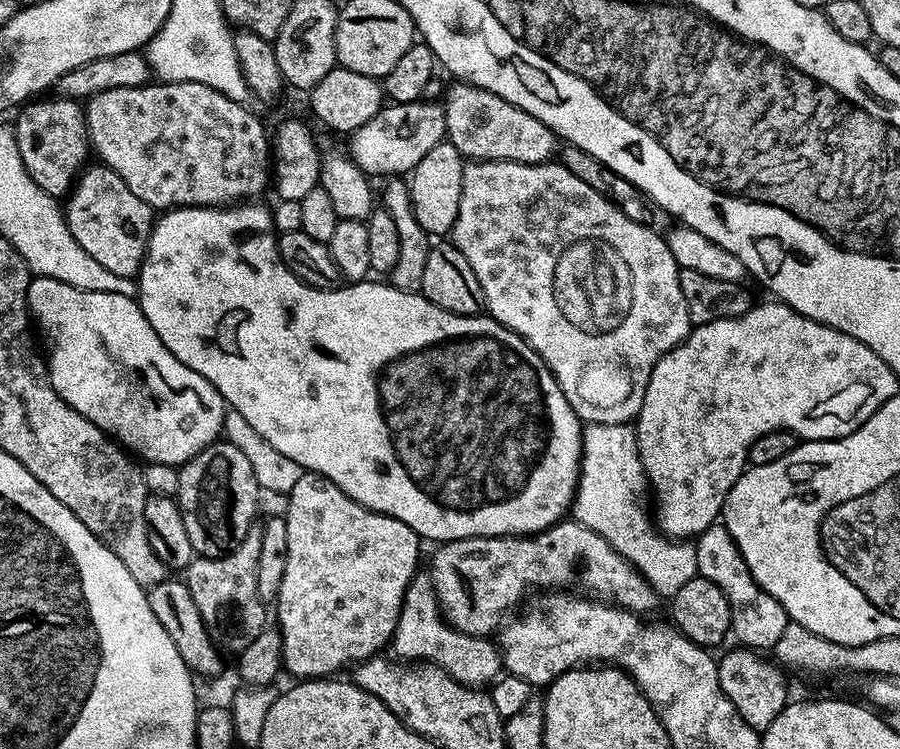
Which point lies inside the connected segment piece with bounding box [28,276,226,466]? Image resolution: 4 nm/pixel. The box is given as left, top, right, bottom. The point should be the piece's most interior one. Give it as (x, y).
(107, 362)

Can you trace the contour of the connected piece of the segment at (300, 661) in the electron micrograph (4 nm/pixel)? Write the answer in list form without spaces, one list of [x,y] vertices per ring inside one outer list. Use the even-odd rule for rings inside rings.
[[[306,472],[302,478],[298,478],[298,483],[294,485],[294,490],[286,493],[288,500],[288,512],[283,513],[286,522],[286,574],[282,574],[282,586],[278,590],[274,607],[276,607],[276,620],[278,631],[282,638],[282,654],[284,662],[282,665],[285,673],[296,676],[292,678],[332,678],[344,667],[355,666],[361,660],[371,660],[381,650],[389,647],[394,630],[398,626],[398,614],[402,610],[402,602],[406,590],[410,586],[413,576],[417,575],[416,563],[420,560],[420,544],[422,538],[406,522],[398,522],[398,518],[390,518],[381,512],[371,512],[368,508],[363,508],[358,502],[354,502],[340,489],[337,484],[330,482],[319,472]]]

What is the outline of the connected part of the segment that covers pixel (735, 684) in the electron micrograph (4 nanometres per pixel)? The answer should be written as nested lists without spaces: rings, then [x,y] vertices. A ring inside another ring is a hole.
[[[743,646],[733,647],[733,652],[728,652],[724,657],[719,657],[716,669],[718,670],[718,682],[734,702],[734,710],[751,728],[763,730],[778,718],[778,714],[783,710],[785,704],[789,703],[788,684],[784,681],[785,673],[771,659],[763,660],[759,651]]]

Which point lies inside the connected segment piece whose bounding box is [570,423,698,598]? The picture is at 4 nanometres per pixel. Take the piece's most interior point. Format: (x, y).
(610, 491)

